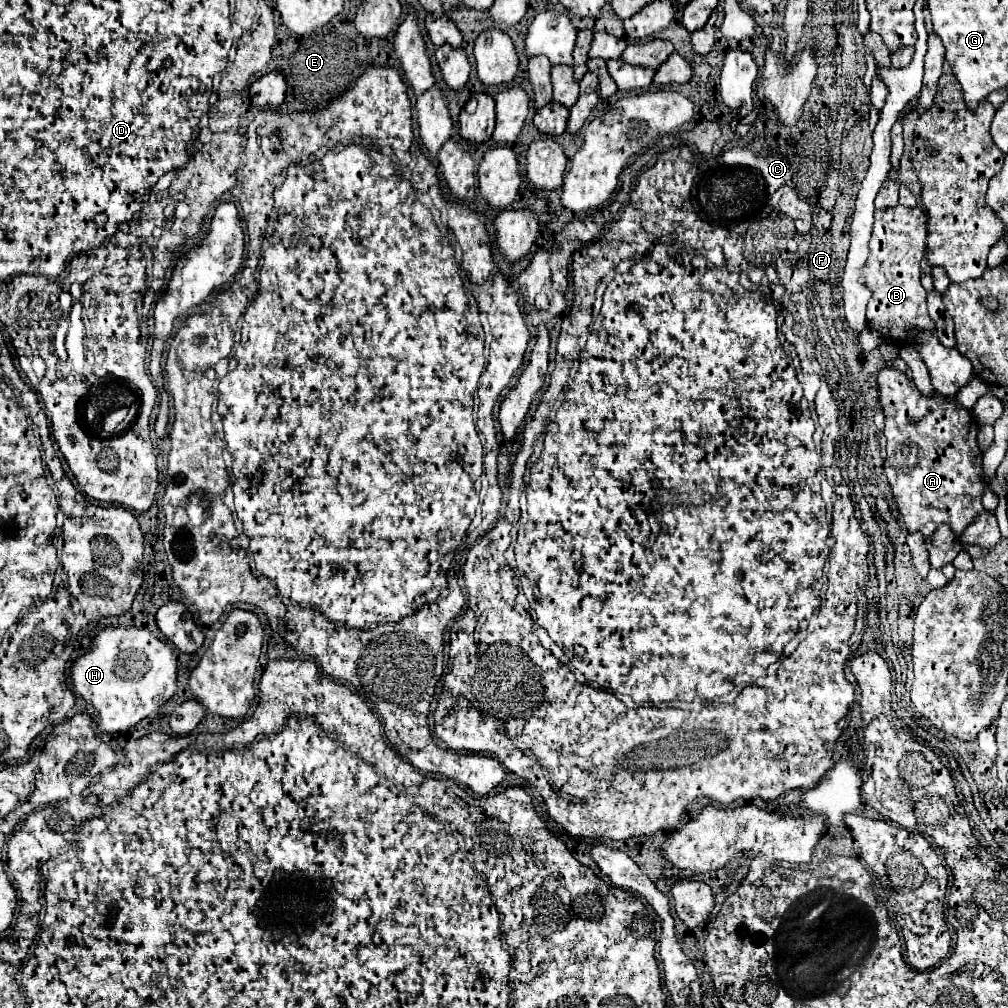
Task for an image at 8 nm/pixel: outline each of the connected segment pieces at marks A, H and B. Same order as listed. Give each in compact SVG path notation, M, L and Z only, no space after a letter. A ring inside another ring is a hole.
M884 367L878 383L880 403L886 415L884 473L908 531L920 531L924 537L930 537L938 525L948 523L960 535L984 509L982 451L976 441L978 425L972 413L954 401L944 409L928 405L928 397L934 395L922 395L914 381L894 367ZM932 455L936 459L920 461Z
M104 629L92 643L92 649L84 653L72 667L72 683L74 693L82 695L88 703L94 705L98 713L98 729L106 733L126 731L140 723L144 717L152 715L158 707L162 707L176 693L176 655L170 645L152 635L146 629Z
M888 207L878 209L874 215L874 229L870 239L870 257L862 269L862 283L870 287L872 301L868 303L868 325L876 329L888 343L910 345L922 329L934 329L934 321L926 311L926 291L920 285L920 261L926 249L926 211L922 207Z

